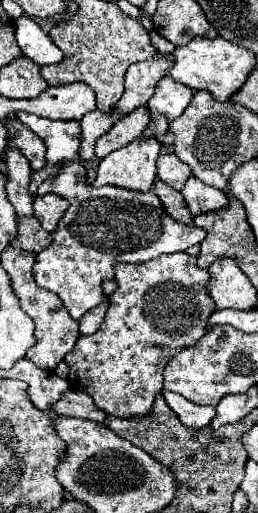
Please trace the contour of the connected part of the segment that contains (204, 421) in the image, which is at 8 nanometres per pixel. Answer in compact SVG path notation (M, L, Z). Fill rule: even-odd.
M163 391L163 397L165 397L167 405L177 413L181 423L191 427L191 429L207 427L211 423L211 419L215 417L215 409L213 407L199 407L199 405L187 401L185 397L169 393L169 391Z

